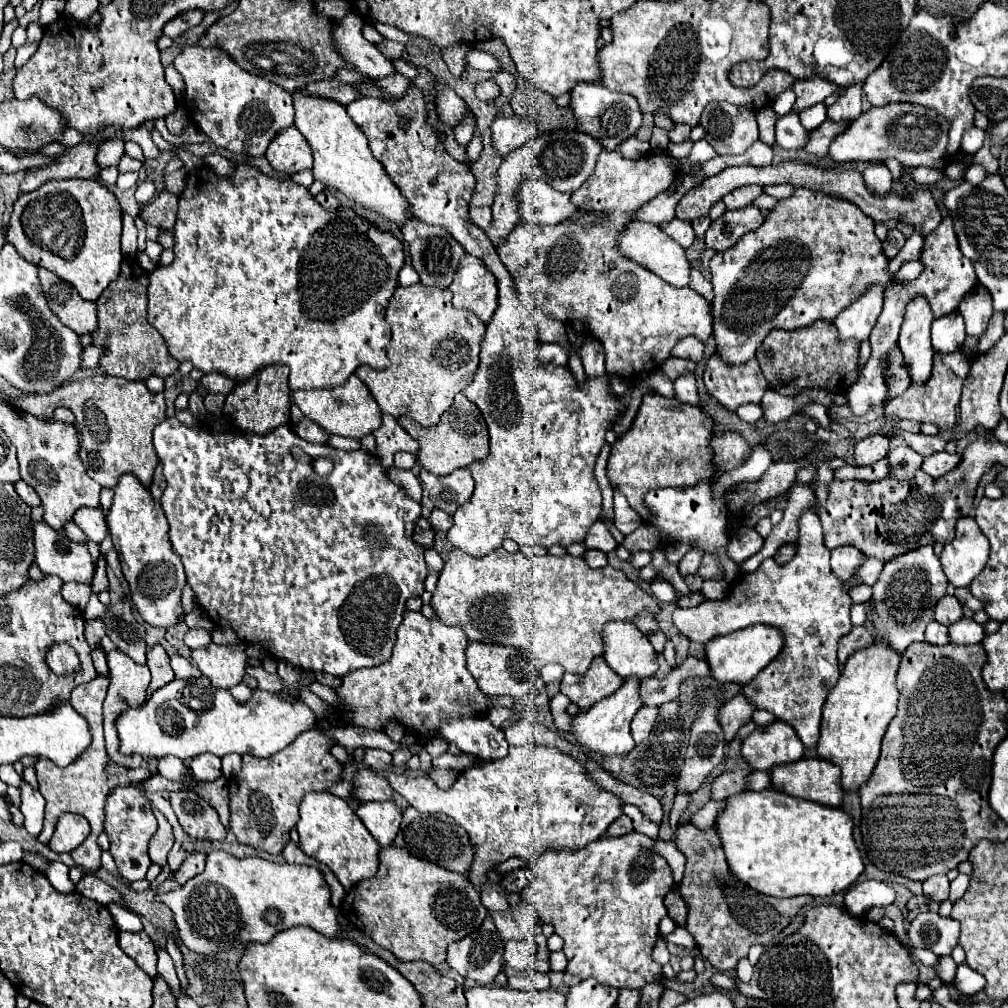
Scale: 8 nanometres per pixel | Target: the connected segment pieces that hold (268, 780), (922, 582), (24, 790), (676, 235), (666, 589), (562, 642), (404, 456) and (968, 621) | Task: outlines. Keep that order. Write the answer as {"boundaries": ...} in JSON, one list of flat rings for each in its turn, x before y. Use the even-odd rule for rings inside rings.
{"boundaries":[[[316,724,270,758,242,756,242,770,232,780,234,784,228,784,230,832,236,840,268,854,280,854,290,840,290,828,300,820,298,804,302,798,308,792,328,790,332,784,340,782,342,764,330,754,334,744,336,742]],[[924,546,904,556,898,556,884,564,880,580,872,586,874,594,874,610,870,612,876,636,886,640,896,652,904,652,910,644,924,640,924,628,930,620,934,620,934,606,946,594,948,580,940,566,938,556,934,554,932,546]],[[26,780,22,782,20,798,22,798,20,810,24,814,24,828,28,830,28,834,38,836,42,830,42,820,44,820,44,798]],[[674,218,672,222,666,222,662,224,662,230,672,236,676,242,680,242,684,248,690,248,692,242,694,242,694,230,692,230,692,224,686,222,686,220,678,220]],[[652,582,652,592,656,594,658,600,664,600,664,602,676,600,674,588,672,588,672,584,668,584,668,582]],[[458,548,450,550,448,552,448,558,444,562,444,568,440,572,440,578,438,578,438,584,436,584,436,590,432,592,432,606,436,608,436,614,438,618,448,624,448,626,458,626,464,630,464,634,468,636,468,640,478,640,478,642,490,642,490,644,504,644,504,646,514,646,514,648,522,648,522,650,530,650,542,664,550,664,550,662,556,662,560,666,564,666,566,672,572,672,572,674,582,674,588,670,588,664,596,658,596,656,602,656,602,626,610,620,634,620,634,616,642,610,648,610,648,612,658,612,660,606,658,602,646,594,644,590,640,590,634,582,630,582,624,572,612,568,612,566,606,566,606,568,598,568,598,570,592,570,586,566,586,562,582,558,576,558,576,556,570,556,570,554,564,554,564,556,534,556,534,558,526,558,522,552,516,552,516,554,508,554,504,548,496,548,494,552,482,556,482,558,474,558]],[[396,452,396,454,394,454,394,466,396,466,396,468,410,470,410,468,414,466,414,462,416,462,416,458,410,456,408,452]],[[962,618,956,624,950,624,948,632,950,632,950,642,954,644,980,644,980,640,984,640,986,636,984,626,974,622,972,618]]]}

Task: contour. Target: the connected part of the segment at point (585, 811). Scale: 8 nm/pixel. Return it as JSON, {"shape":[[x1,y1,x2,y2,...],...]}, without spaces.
{"shape":[[510,746,506,758,484,762,482,766,464,770,448,790,440,790,428,778,422,776,414,778,414,776,406,776,404,772,398,774,388,772,386,778,394,788,394,792,404,796,408,804,414,806,416,810,426,814,428,812,446,814,454,818,456,824,460,824,468,832,474,848,474,860,468,880,476,888,480,888,488,880,488,874,494,870,496,864,512,856,528,858,534,864,536,858,548,848,568,848,568,850,584,848,586,844,606,834,608,826,618,816,622,816,622,806,624,806,620,796,604,788,598,788,598,784,588,776,586,768,580,762,576,762,572,756,560,752,554,746]]}

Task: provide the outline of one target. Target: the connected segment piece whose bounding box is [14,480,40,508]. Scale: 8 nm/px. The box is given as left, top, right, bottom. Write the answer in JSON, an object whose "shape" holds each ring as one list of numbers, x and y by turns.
{"shape":[[20,480,20,482,16,482,14,484,16,486,16,492,18,492,18,496,28,504,28,506,40,506,40,498,38,498,38,494,34,492,34,488,32,486,28,486,24,480]]}

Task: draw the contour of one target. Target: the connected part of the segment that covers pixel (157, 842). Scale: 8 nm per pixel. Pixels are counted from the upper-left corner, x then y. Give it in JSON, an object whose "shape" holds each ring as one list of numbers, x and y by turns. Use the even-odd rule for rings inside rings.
{"shape":[[154,810,154,816,158,820,158,830,150,840,150,858,152,858,154,864,164,866,166,864,166,856,168,856,172,844,174,844,174,834,172,834,172,826,162,816,162,812]]}

